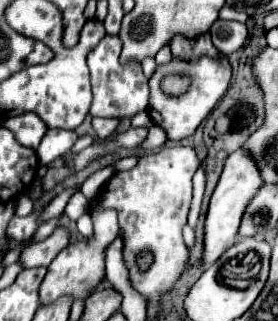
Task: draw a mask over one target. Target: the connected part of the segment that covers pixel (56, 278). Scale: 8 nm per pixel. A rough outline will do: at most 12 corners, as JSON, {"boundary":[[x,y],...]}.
{"boundary":[[89,203],[94,233],[48,265],[40,303],[86,297],[104,277],[118,237],[113,209]]}

